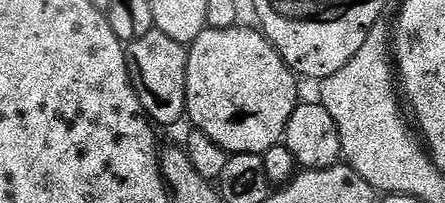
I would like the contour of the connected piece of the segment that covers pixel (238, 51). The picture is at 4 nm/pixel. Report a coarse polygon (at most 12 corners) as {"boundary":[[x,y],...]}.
{"boundary":[[256,27],[188,45],[185,111],[226,152],[282,143],[299,80]]}

